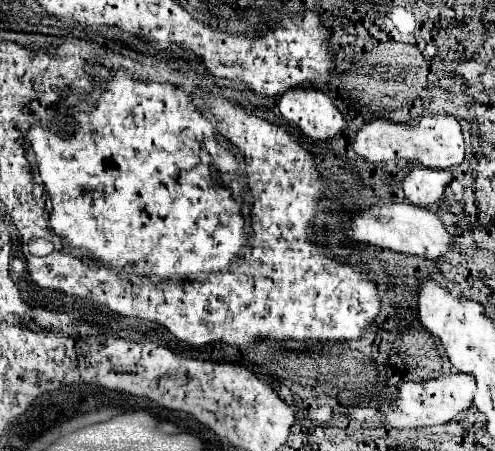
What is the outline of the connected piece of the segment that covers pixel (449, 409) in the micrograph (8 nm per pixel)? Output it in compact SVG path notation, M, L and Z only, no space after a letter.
M455 372L447 376L439 376L433 380L423 382L401 382L399 384L399 396L397 402L391 406L373 406L365 404L361 408L353 406L347 410L347 416L365 426L365 428L377 428L377 426L391 426L391 428L421 428L421 426L433 426L433 424L445 424L457 416L457 412L467 410L473 404L475 396L475 380L469 374Z

